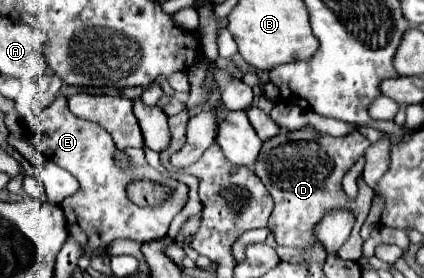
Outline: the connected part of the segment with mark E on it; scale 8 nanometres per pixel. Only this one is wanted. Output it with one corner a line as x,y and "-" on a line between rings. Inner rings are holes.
58,96
52,106
42,110
38,116
30,116
24,120
27,128
26,136
34,135
33,143
38,144
38,150
46,160
54,160
54,164
66,168
78,182
80,190
74,196
62,200
60,208
64,210
64,220
68,234
80,244
82,254
108,254
108,248
114,240
134,240
134,242
150,242
166,236
172,218
184,208
188,200
190,188
172,178
164,178
160,172
154,172
146,162
144,152
138,148
126,148
126,156
130,158
130,166
118,166
114,154
118,152
112,136
94,122
76,118
66,104
64,96
-
132,180
156,180
162,184
170,184
174,188
174,198
156,208
140,208
132,204
124,188

